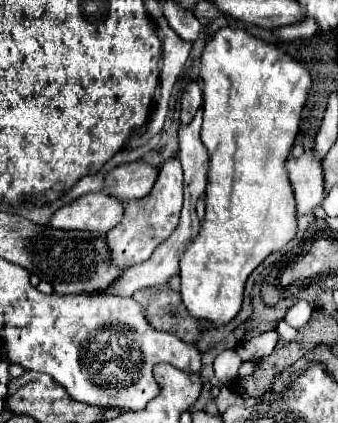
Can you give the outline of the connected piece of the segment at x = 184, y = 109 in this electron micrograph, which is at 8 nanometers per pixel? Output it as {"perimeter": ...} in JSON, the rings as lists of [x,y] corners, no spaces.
{"perimeter":[[[192,81],[186,85],[182,99],[180,99],[180,123],[190,123],[196,111],[202,105],[202,89],[198,81]]]}

